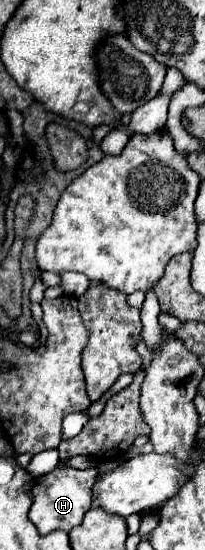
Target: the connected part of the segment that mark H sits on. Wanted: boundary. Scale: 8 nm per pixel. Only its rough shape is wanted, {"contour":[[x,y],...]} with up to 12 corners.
{"contour":[[67,462],[33,484],[39,534],[71,530],[93,504],[97,468]]}

